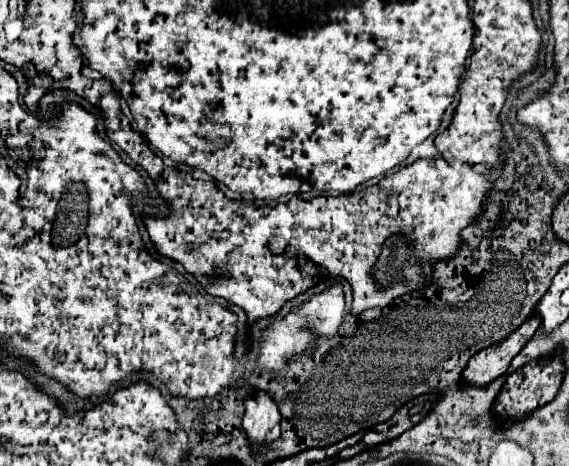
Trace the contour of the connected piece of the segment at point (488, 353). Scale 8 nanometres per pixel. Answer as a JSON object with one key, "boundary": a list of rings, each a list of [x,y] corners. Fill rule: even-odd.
{"boundary":[[[530,317],[506,341],[500,341],[476,353],[466,365],[464,381],[468,385],[490,385],[494,379],[502,377],[508,371],[512,357],[524,347],[524,343],[536,333],[536,329],[538,329],[538,321]]]}

